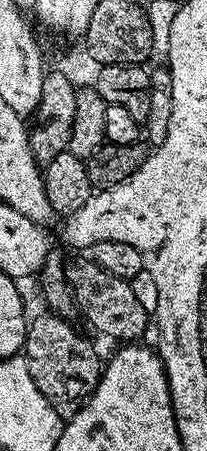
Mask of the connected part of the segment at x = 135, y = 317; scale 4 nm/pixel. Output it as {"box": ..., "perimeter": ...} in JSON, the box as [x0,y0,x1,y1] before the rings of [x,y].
{"box":[64,259,150,342],"perimeter":[[[87,259],[80,260],[77,264],[68,264],[64,269],[64,278],[71,291],[75,307],[101,332],[116,342],[136,342],[144,331],[149,331],[150,314],[142,310],[138,298],[134,298],[131,283],[106,270],[99,268],[94,262]]]}

